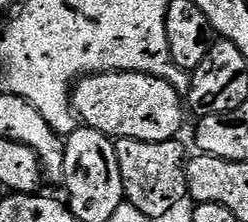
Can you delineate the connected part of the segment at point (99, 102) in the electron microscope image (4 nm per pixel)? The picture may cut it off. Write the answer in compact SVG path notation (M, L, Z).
M103 71L86 75L73 84L71 102L74 116L84 126L108 135L114 141L134 139L158 143L177 139L186 115L182 96L167 81L134 71Z

